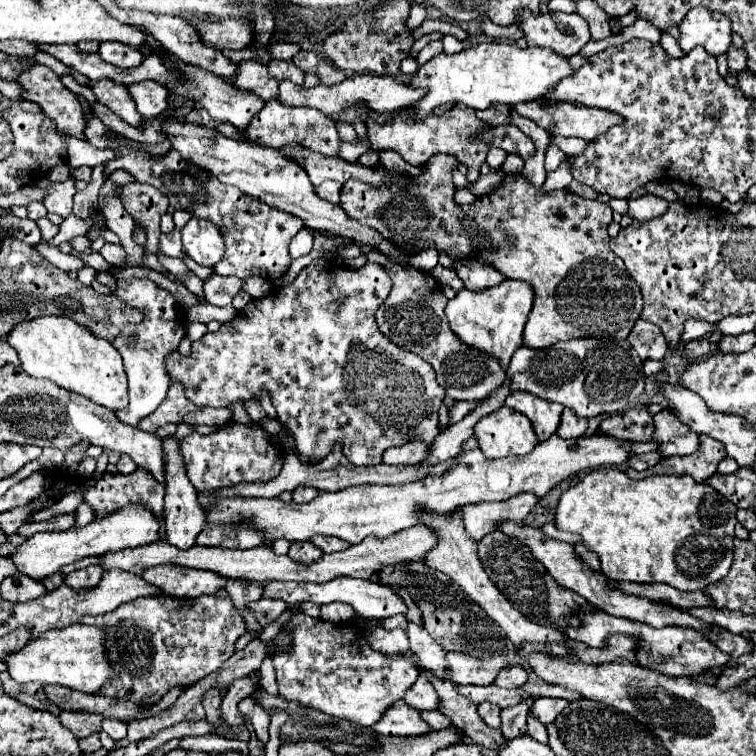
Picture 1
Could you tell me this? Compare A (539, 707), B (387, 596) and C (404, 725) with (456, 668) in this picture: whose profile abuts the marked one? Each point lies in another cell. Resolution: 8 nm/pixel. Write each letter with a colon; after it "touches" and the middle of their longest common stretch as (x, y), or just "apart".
A: apart
B: apart
C: apart

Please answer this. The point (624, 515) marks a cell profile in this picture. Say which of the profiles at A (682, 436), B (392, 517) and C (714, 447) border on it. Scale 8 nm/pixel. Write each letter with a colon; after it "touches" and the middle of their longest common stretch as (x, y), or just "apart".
A: apart
B: touches (596, 468)
C: touches (680, 474)

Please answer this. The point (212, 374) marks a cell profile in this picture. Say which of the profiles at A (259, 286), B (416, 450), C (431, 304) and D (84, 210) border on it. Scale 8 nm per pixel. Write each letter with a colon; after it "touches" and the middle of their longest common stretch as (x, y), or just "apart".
A: touches (263, 296)
B: touches (402, 445)
C: touches (394, 342)
D: apart

